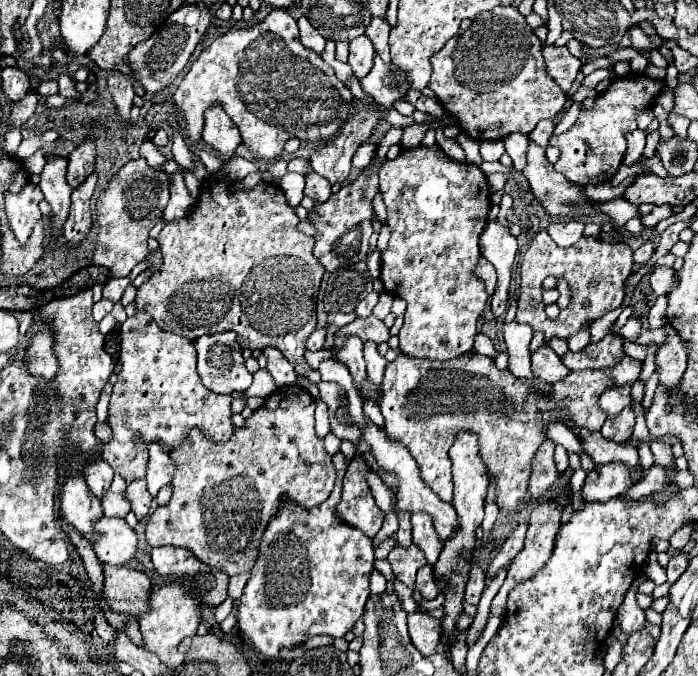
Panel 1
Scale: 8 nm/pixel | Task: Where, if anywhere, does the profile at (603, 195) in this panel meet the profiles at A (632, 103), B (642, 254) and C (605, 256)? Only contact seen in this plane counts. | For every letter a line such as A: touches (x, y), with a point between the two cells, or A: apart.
A: touches (597, 183)
B: apart
C: apart

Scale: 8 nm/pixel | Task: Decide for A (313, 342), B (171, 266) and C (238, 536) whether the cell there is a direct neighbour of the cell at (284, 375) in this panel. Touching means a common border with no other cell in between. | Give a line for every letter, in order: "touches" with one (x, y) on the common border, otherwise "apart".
A: apart
B: touches (280, 353)
C: touches (287, 385)

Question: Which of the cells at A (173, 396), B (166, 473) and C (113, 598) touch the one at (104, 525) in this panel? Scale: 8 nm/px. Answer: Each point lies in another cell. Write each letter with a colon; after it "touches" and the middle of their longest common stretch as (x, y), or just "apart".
A: apart
B: apart
C: touches (115, 565)

